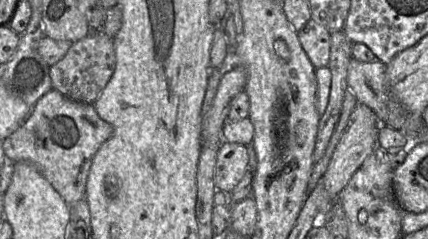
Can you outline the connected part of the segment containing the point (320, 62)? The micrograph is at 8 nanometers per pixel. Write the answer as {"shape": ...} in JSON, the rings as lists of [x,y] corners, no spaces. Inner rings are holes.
{"shape":[[[310,19],[297,32],[302,49],[315,69],[327,67],[330,58],[329,31]]]}

